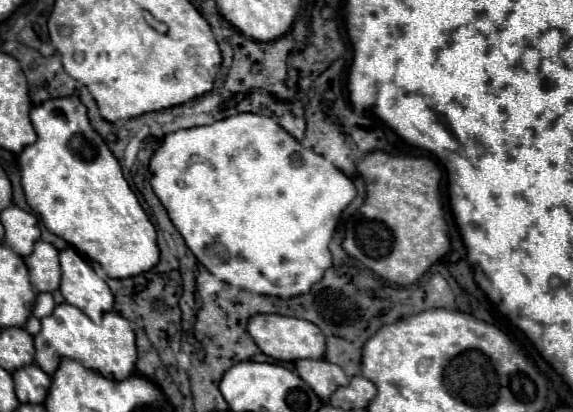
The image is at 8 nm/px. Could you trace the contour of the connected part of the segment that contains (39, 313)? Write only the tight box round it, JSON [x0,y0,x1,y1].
[34,292,54,318]

